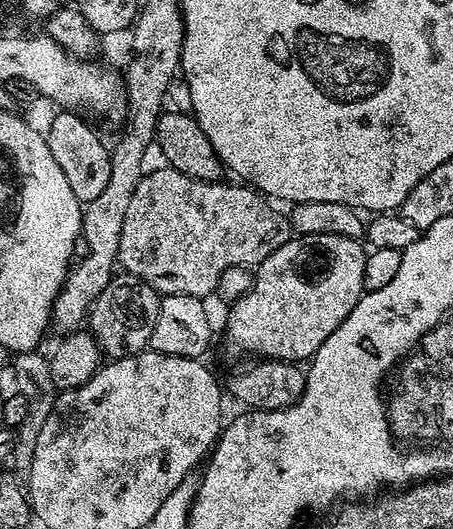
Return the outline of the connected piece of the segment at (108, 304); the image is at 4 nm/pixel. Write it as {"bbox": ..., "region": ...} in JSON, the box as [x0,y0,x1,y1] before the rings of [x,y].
{"bbox":[88,272,160,359],"region":[[[120,272],[115,273],[88,314],[88,328],[97,339],[101,353],[116,359],[125,358],[127,354],[141,354],[147,349],[152,328],[156,328],[159,301],[160,298],[146,298],[144,294],[140,294],[138,284],[122,282]]]}

